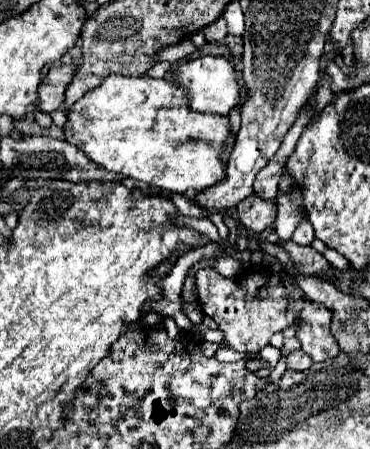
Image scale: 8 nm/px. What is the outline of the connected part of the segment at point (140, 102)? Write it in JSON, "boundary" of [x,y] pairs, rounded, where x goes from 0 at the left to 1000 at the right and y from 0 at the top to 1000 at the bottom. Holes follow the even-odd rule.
{"boundary":[[[289,167],[268,194],[235,203],[235,212],[224,212],[181,247],[170,296],[181,318],[214,327],[268,372],[457,430],[532,430],[592,408],[608,394],[608,372],[597,367],[592,350],[603,341],[603,327],[630,318],[619,265],[608,256],[522,252],[516,238],[505,238],[505,220],[495,220],[495,212],[484,212],[484,203],[473,203],[473,189],[451,176],[338,167]],[[516,310],[532,310],[532,318],[489,323]]]}

